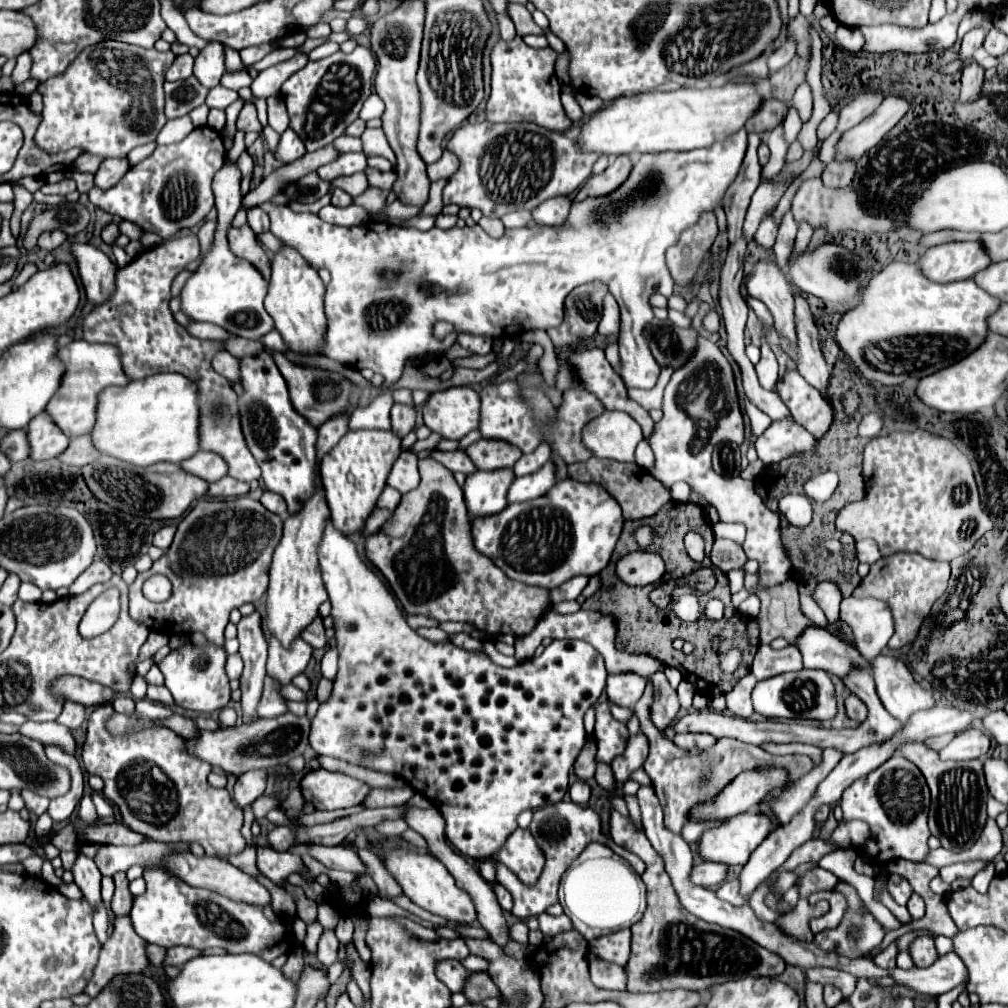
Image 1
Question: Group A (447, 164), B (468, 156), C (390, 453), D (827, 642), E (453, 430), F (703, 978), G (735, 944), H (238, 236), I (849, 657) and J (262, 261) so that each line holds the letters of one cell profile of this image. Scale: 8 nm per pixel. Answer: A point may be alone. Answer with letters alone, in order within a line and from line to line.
A
B
C
D I
E
F G
H J

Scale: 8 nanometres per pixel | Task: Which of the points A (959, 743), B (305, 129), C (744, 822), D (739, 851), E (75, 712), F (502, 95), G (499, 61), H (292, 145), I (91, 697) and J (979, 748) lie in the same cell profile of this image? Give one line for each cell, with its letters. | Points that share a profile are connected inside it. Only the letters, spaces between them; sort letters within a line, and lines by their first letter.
A J
B
C D
E
F G
H
I

